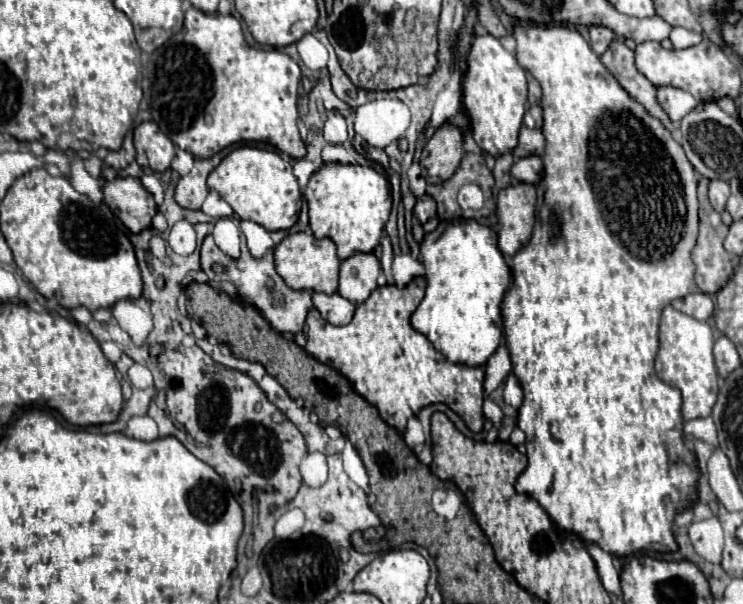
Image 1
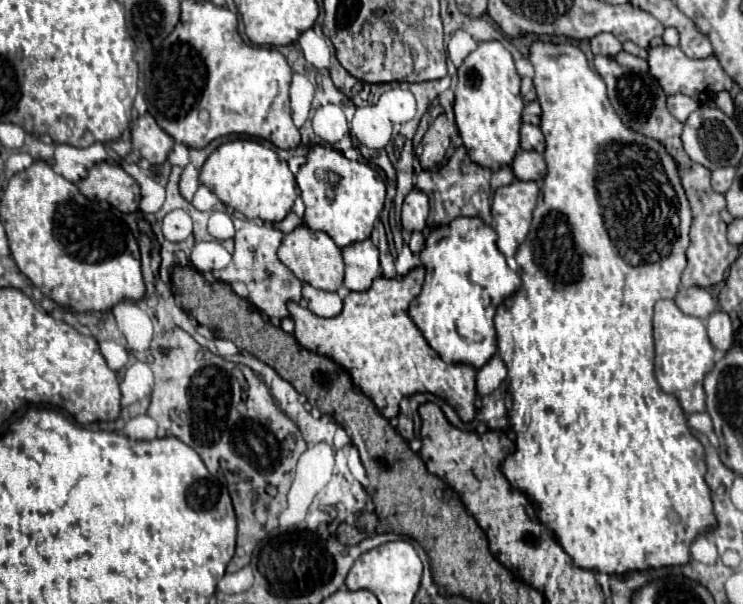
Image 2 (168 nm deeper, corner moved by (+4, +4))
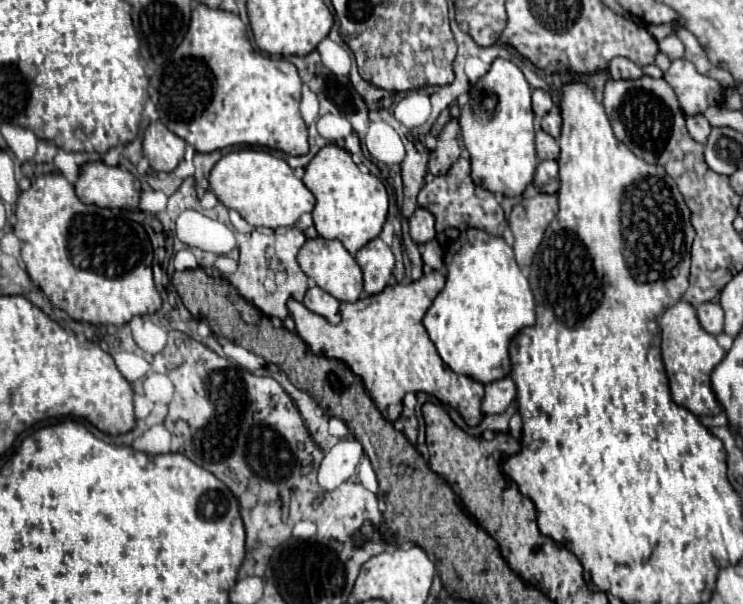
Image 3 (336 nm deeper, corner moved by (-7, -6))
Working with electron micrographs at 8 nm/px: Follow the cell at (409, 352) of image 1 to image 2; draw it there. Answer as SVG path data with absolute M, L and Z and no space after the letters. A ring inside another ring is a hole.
M424 268L410 270L404 278L376 278L364 292L348 292L344 308L334 318L320 318L306 306L288 302L290 318L294 320L296 340L322 356L344 366L354 384L376 404L384 418L398 416L402 396L416 392L432 392L444 398L464 422L476 416L476 370L464 364L446 364L428 346L416 324L408 316L410 302L420 294L424 284Z

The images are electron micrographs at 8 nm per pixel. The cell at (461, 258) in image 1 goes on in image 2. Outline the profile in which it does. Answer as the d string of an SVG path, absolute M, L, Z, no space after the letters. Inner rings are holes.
M456 218L430 232L426 248L420 252L420 260L426 268L426 282L422 292L410 304L410 318L444 362L468 364L476 370L482 368L496 354L496 308L520 288L520 276L508 268L504 254L496 248L496 232L480 218Z

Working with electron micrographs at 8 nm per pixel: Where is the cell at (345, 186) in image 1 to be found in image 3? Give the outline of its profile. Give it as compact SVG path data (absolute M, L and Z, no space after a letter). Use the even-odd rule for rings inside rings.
M323 146L307 164L303 184L315 196L313 222L321 238L335 238L343 242L349 254L355 254L367 242L379 236L389 208L389 196L383 182L373 174L363 174L351 160L349 152L339 146Z

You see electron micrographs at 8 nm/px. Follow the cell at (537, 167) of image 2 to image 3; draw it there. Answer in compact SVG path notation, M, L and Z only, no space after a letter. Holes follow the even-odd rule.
M555 160L539 162L539 166L535 170L533 186L545 194L555 194L559 190L559 174L557 174L557 162Z

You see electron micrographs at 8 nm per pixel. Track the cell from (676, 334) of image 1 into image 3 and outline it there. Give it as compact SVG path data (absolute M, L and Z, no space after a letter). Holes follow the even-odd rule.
M679 300L675 306L671 306L663 314L659 326L663 338L661 352L673 402L691 410L695 416L717 416L721 412L721 406L711 390L711 372L725 358L725 350L719 346L717 336L707 334L701 328L695 308L685 300Z

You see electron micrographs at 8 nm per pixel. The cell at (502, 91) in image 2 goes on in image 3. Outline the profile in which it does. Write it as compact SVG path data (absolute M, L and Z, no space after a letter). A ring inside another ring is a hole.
M497 58L485 74L485 80L481 78L473 86L471 96L475 98L461 108L459 124L465 148L471 156L471 176L475 184L505 196L523 194L523 190L533 180L537 166L533 144L531 86L511 60Z

